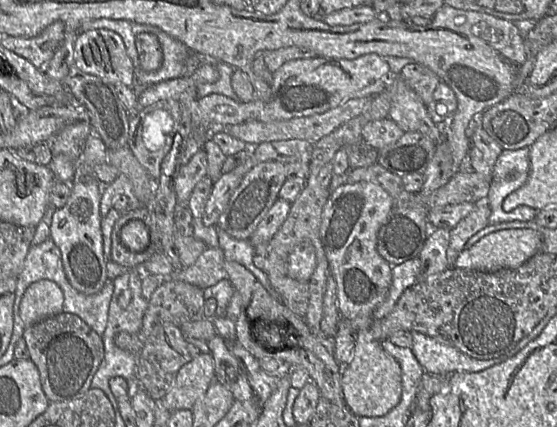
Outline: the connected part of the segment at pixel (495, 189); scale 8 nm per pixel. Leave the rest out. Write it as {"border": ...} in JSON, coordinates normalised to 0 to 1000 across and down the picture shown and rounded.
{"border":[[[952,344],[925,351],[903,351],[885,398],[885,429],[874,468],[882,504],[878,525],[919,518],[959,518],[964,492],[946,480],[934,480],[917,494],[903,489],[907,464],[935,440],[952,405]]]}

